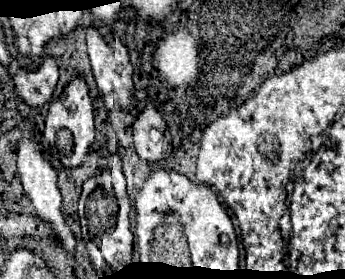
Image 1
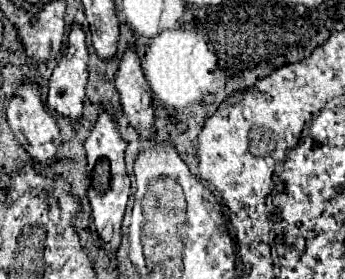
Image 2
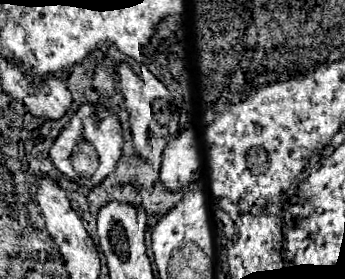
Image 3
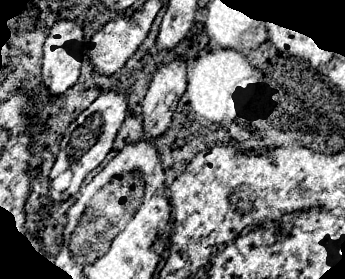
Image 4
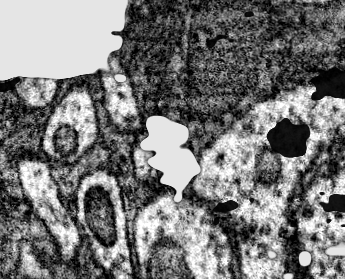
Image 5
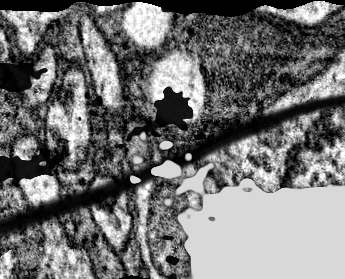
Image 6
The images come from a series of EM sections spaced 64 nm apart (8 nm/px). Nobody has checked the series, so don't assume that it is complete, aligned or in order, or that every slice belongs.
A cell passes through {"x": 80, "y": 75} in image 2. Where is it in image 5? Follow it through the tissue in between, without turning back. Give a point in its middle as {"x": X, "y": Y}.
{"x": 75, "y": 109}

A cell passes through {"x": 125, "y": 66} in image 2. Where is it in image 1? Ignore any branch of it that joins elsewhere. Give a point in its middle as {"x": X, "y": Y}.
{"x": 152, "y": 139}

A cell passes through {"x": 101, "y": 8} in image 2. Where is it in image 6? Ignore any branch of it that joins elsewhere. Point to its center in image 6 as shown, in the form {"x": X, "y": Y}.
{"x": 109, "y": 86}

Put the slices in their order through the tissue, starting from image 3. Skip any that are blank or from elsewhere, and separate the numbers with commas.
3, 5, 1, 6, 4, 2

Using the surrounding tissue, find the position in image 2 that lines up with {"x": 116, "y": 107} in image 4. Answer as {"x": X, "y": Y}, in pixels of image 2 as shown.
{"x": 108, "y": 147}

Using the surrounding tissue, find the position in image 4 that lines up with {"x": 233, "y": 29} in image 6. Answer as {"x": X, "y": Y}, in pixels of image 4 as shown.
{"x": 297, "y": 80}

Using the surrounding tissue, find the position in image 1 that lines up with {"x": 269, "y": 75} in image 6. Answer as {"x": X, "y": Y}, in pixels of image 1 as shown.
{"x": 273, "y": 45}

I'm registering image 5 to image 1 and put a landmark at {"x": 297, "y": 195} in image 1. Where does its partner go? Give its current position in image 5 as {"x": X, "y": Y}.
{"x": 295, "y": 207}

